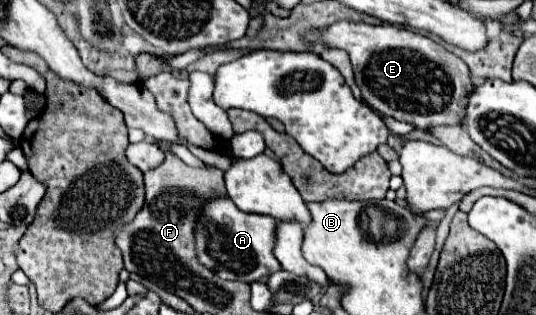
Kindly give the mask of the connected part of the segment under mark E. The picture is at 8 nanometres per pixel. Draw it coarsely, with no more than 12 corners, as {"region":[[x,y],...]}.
{"region":[[339,20],[363,98],[421,130],[461,124],[469,68],[431,38]]}

